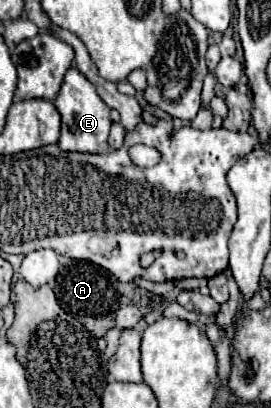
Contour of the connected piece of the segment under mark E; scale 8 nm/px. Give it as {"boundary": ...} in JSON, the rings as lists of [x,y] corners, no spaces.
{"boundary":[[[69,69],[65,73],[59,95],[53,103],[61,113],[59,147],[63,151],[83,151],[83,153],[105,153],[105,151],[109,151],[109,143],[107,143],[109,127],[111,127],[109,107],[103,103],[103,99],[97,95],[95,85],[89,83],[83,73],[79,73],[77,69]]]}

